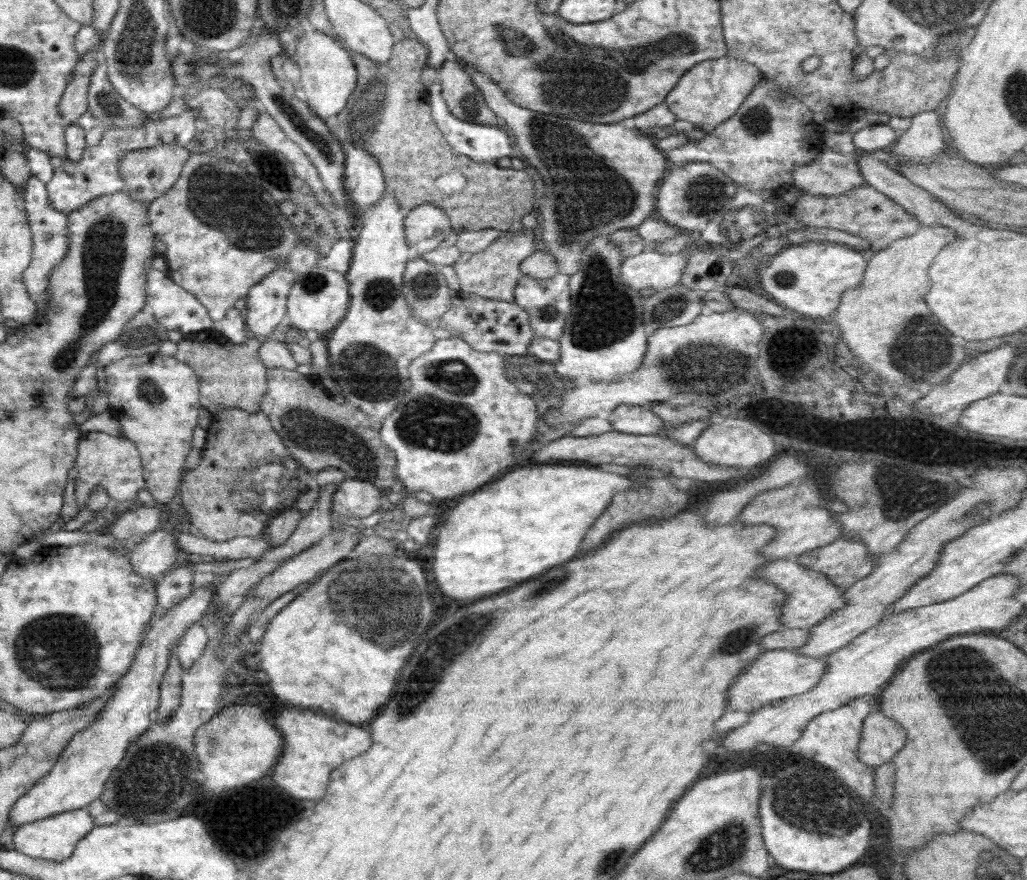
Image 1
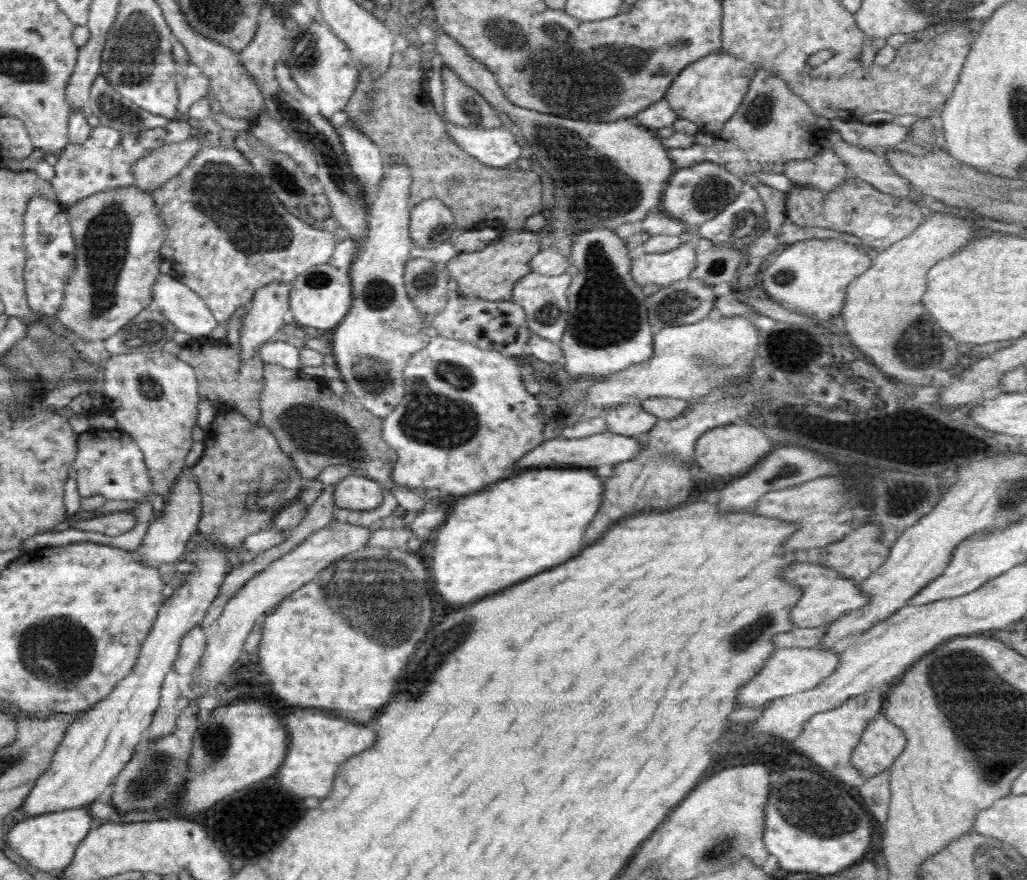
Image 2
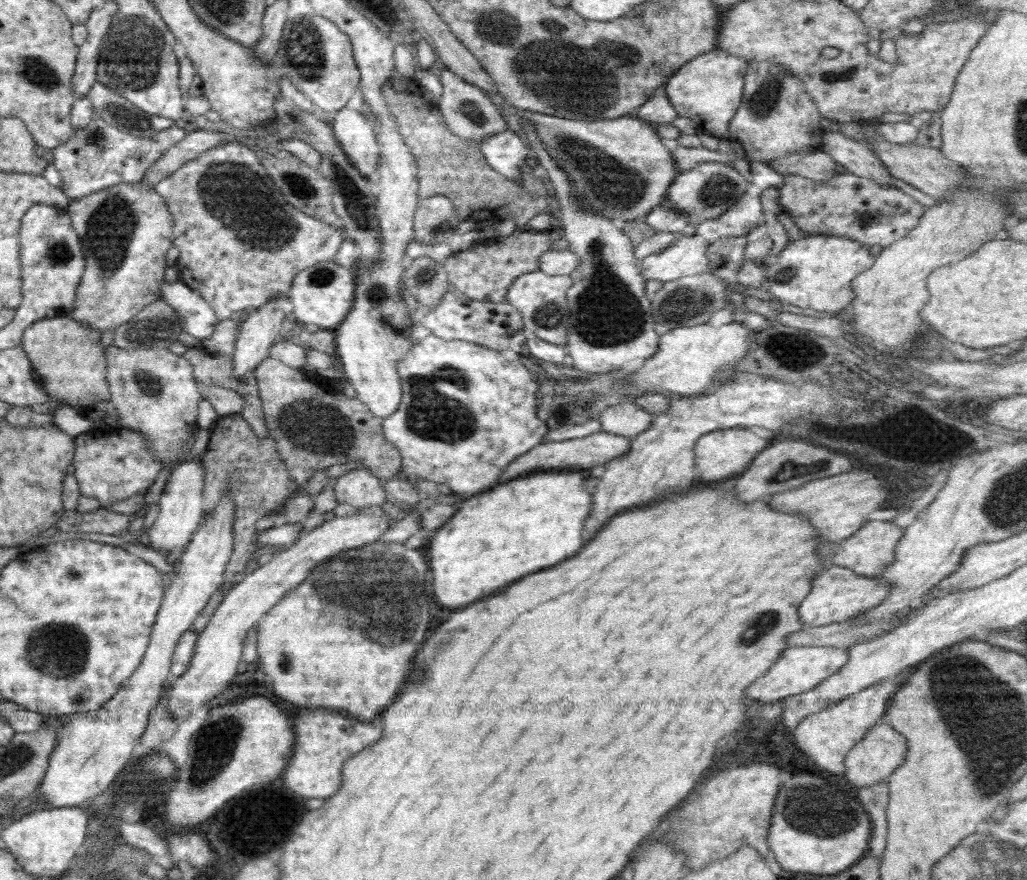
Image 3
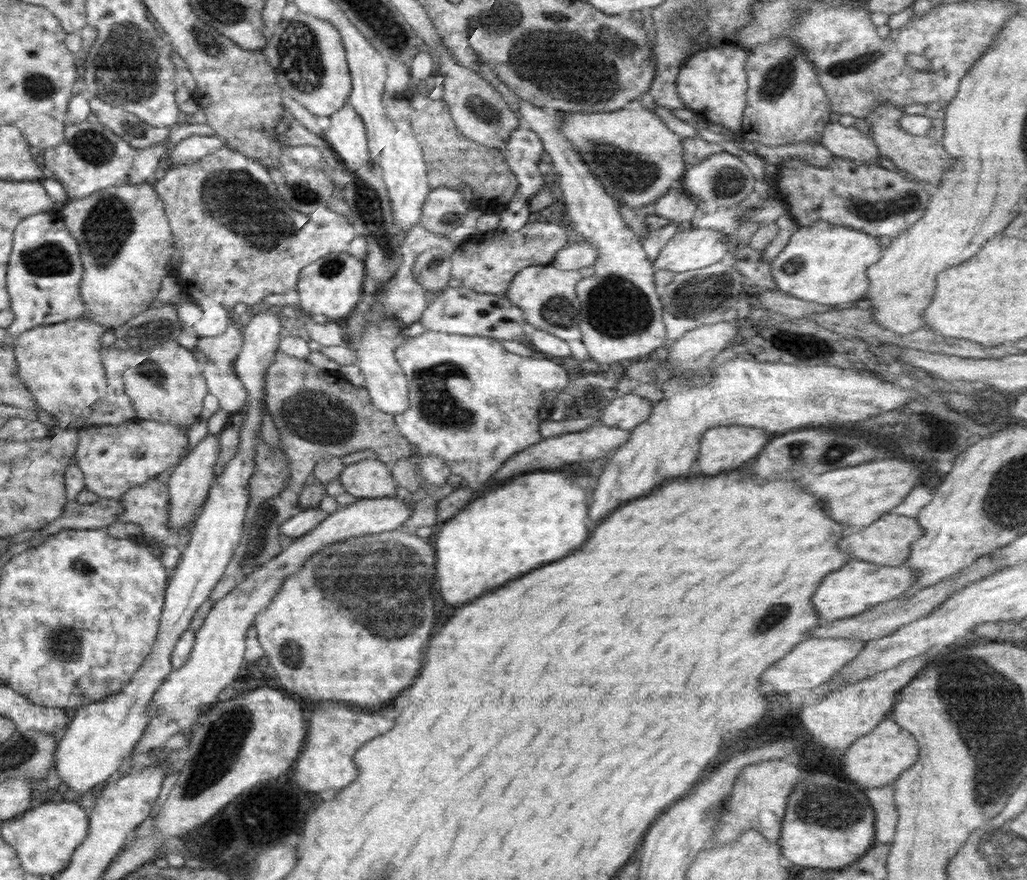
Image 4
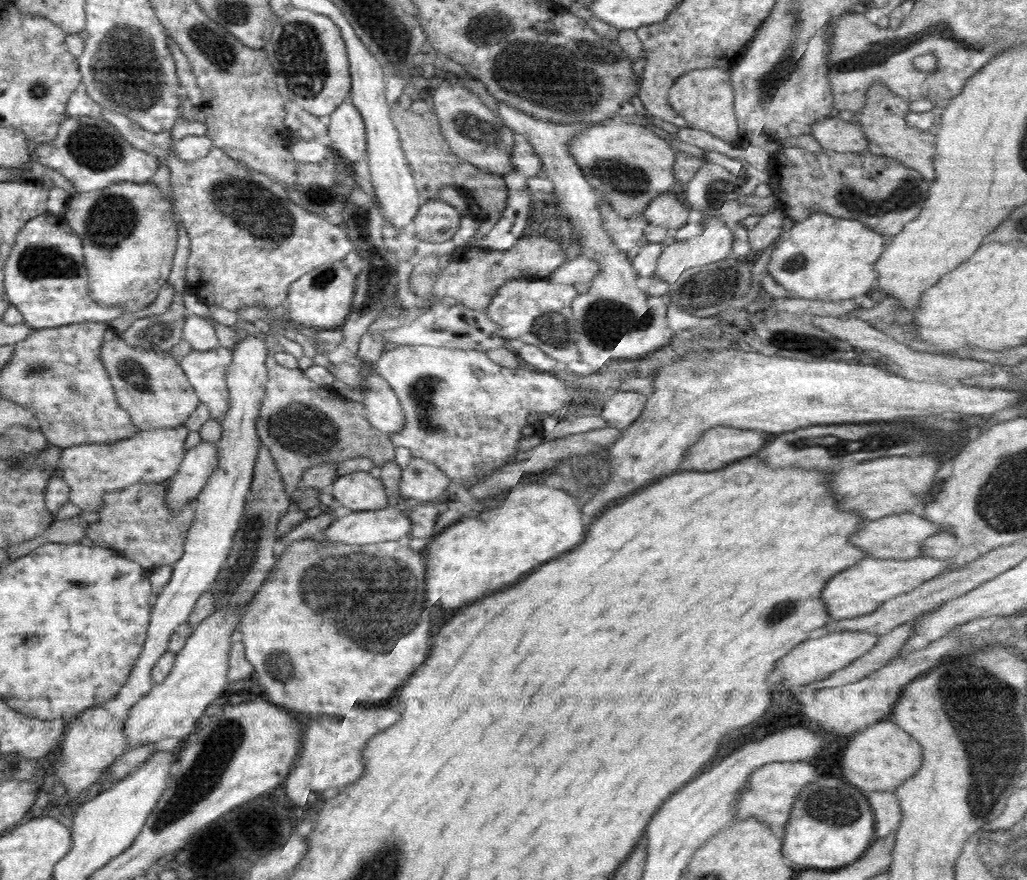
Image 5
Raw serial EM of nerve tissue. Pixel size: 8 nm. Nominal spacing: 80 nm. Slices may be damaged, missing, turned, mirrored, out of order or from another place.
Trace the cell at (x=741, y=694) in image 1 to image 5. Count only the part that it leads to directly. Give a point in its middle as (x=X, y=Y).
(x=812, y=661)

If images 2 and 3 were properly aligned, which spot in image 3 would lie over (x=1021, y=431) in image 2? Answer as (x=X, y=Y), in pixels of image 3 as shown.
(x=1021, y=431)

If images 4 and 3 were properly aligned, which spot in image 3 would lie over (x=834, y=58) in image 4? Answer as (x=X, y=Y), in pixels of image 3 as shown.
(x=828, y=64)

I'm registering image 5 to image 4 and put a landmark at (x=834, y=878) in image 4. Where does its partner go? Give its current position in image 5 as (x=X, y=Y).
(x=833, y=876)

